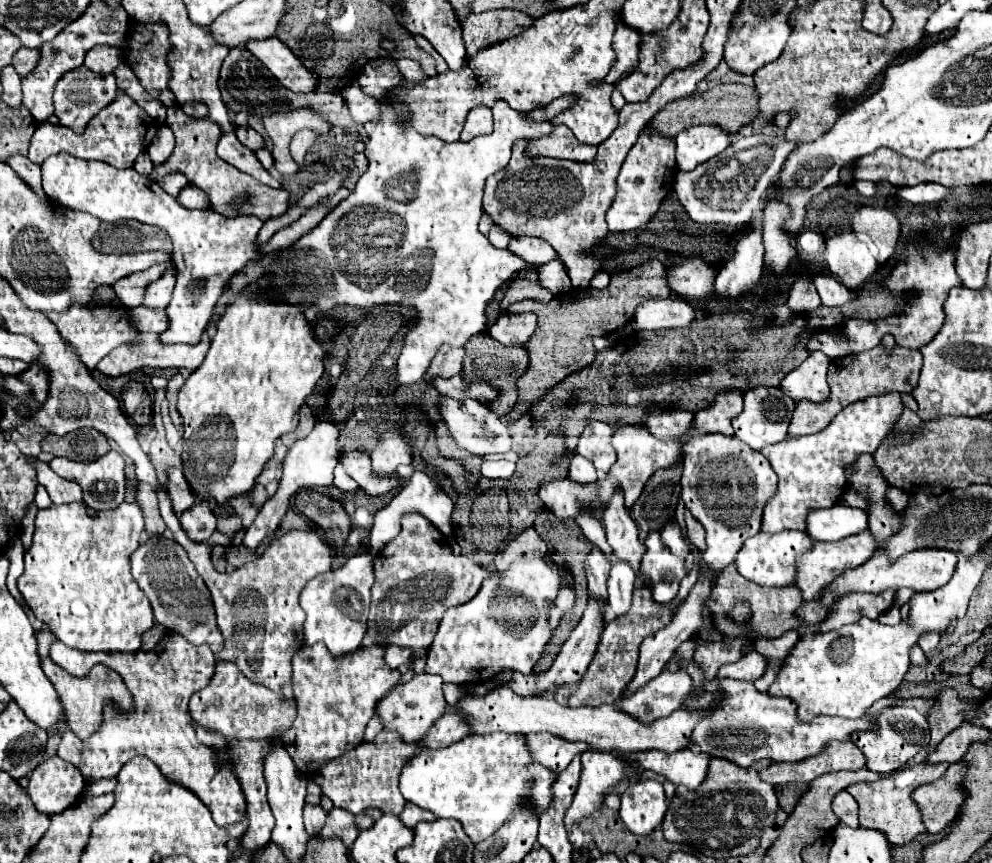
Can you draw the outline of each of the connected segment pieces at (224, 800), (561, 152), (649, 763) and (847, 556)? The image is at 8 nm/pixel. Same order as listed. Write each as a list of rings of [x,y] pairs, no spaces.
[[[169,632],[157,644],[155,660],[141,660],[141,652],[81,652],[75,648],[67,648],[63,642],[55,642],[51,646],[51,660],[75,676],[85,676],[97,662],[101,662],[121,674],[135,700],[135,712],[131,714],[121,714],[109,706],[105,710],[105,722],[101,730],[85,742],[87,748],[73,746],[71,730],[61,736],[57,754],[63,760],[75,764],[87,782],[115,778],[123,764],[127,764],[127,760],[143,754],[151,758],[167,778],[193,790],[211,810],[213,820],[219,826],[243,820],[245,798],[237,776],[229,768],[219,768],[217,762],[219,758],[223,758],[223,748],[229,744],[229,740],[205,732],[187,714],[189,696],[201,690],[215,672],[215,658],[207,644],[195,646],[183,640],[183,636],[175,636],[175,632]]]
[[[563,124],[555,126],[553,134],[547,138],[529,140],[529,146],[527,146],[529,156],[569,158],[569,160],[579,160],[579,162],[591,162],[595,158],[595,152],[597,152],[595,146],[579,142],[575,134]]]
[[[685,748],[669,756],[659,750],[639,752],[633,756],[633,762],[643,770],[663,774],[675,786],[687,788],[697,788],[699,784],[703,784],[709,772],[709,756],[703,756],[703,752],[697,754],[697,750],[693,748]]]
[[[869,534],[865,536],[849,536],[843,538],[839,542],[813,542],[813,550],[805,556],[797,558],[797,580],[795,586],[801,590],[803,600],[809,602],[815,596],[823,596],[823,604],[831,604],[833,602],[833,592],[827,590],[827,586],[847,568],[855,568],[859,564],[863,564],[869,556],[873,556],[875,550],[875,542]]]

